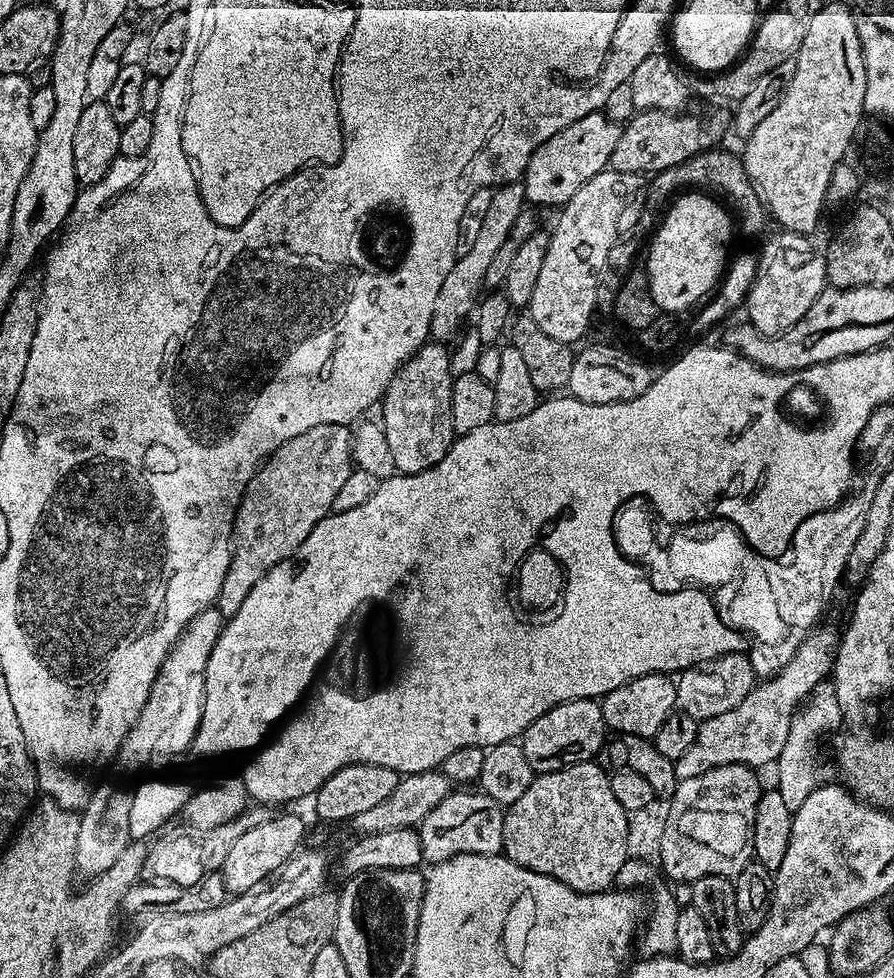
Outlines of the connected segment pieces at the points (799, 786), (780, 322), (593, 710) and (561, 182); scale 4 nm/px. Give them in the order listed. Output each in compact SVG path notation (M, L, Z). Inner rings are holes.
M830 680L819 684L812 695L810 695L804 704L797 709L791 720L791 728L788 731L786 745L784 745L782 754L776 761L776 776L778 784L776 791L787 799L797 798L805 800L818 788L823 788L829 781L827 768L818 764L818 740L820 735L826 734L836 729L840 724L843 725L845 716L841 711L841 703L838 702L836 685Z
M784 230L779 234L781 236L769 246L768 253L765 254L764 264L762 260L762 267L756 273L756 280L753 282L752 289L748 292L746 301L748 316L752 319L749 321L759 328L765 336L776 336L795 326L808 313L810 306L814 306L814 302L824 293L825 288L829 287L828 254L825 245L823 243L820 245L818 241L812 240L816 238L803 232Z
M599 699L567 700L565 704L555 704L524 731L522 747L526 762L530 762L533 773L539 774L595 761L606 744L604 732L606 725Z
M603 111L586 114L578 122L566 126L554 138L547 140L530 158L528 171L522 177L525 186L527 203L532 206L571 205L576 195L589 184L599 172L609 167L614 146L618 146L618 138L622 131L616 123Z

